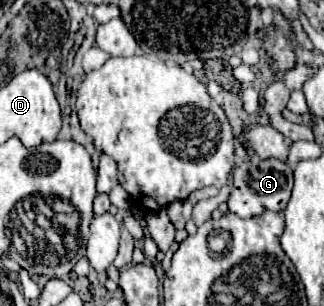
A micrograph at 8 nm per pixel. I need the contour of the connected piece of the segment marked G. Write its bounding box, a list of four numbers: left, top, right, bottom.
[228,158,292,218]

